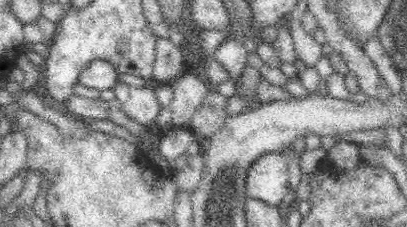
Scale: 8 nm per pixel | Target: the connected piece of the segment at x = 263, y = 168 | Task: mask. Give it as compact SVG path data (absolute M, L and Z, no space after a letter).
M273 152L257 158L246 176L246 196L278 207L290 192L287 170L287 156L283 153Z

